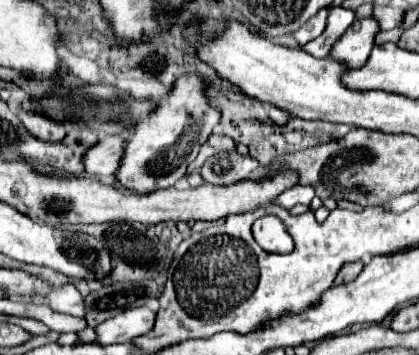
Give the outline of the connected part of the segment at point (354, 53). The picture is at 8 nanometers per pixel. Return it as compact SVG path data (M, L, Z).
M373 16L355 20L341 36L341 40L333 44L331 58L347 62L347 66L363 66L363 62L367 62L373 50L377 34L379 34L379 24Z

